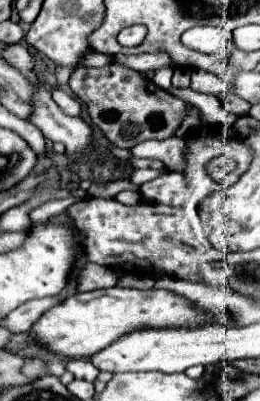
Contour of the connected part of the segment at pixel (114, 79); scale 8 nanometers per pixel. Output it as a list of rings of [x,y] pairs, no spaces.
[[[110,64],[104,68],[76,68],[70,78],[70,88],[82,102],[86,102],[92,122],[118,148],[132,148],[144,140],[166,140],[186,116],[184,102],[180,98],[122,64]]]

